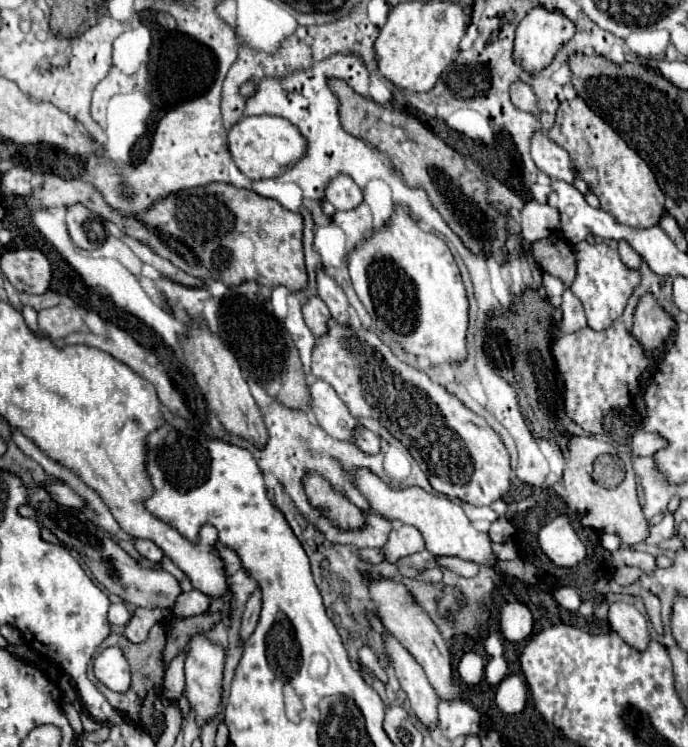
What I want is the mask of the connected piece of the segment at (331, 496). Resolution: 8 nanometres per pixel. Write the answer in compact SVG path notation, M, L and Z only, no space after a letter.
M306 473L302 477L302 487L306 491L308 503L314 509L324 509L322 515L332 519L336 527L362 529L366 525L362 509L358 509L350 499L346 499L340 491L336 491L322 475Z

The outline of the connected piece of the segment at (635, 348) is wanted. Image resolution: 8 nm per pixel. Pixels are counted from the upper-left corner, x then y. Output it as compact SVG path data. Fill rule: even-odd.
M620 319L604 331L582 329L556 337L552 353L566 387L566 415L588 433L604 433L602 417L610 409L626 409L630 405L630 397L638 391L640 373L652 363L632 333L624 331L624 323Z

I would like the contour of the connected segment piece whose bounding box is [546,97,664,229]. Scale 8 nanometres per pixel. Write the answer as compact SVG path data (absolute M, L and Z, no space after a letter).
M576 97L572 101L564 101L558 107L554 127L546 131L546 137L568 151L578 177L600 199L600 207L618 223L636 229L654 227L658 223L664 213L664 193L660 191L652 169L610 125L606 125L598 115L594 115L594 111L590 111L590 107L586 107L584 99Z

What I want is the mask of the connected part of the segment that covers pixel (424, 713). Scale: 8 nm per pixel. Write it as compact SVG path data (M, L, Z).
M392 635L386 637L386 649L390 653L390 663L400 679L402 689L406 691L412 711L416 713L418 721L426 729L436 729L438 725L438 697L430 687L422 667L414 661L414 657L394 639Z

